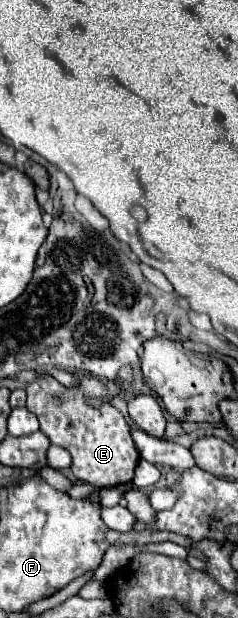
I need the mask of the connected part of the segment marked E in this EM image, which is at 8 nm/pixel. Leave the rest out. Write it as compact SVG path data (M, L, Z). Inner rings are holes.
M82 375L78 389L62 387L54 377L40 377L26 387L28 401L26 407L40 421L40 431L56 445L64 447L72 455L72 473L78 481L94 485L94 487L116 487L130 483L134 477L134 467L140 459L136 455L136 445L130 437L130 427L124 421L122 413L114 409L110 403L94 409L84 401L86 397L108 397L106 385L102 385L96 377Z

